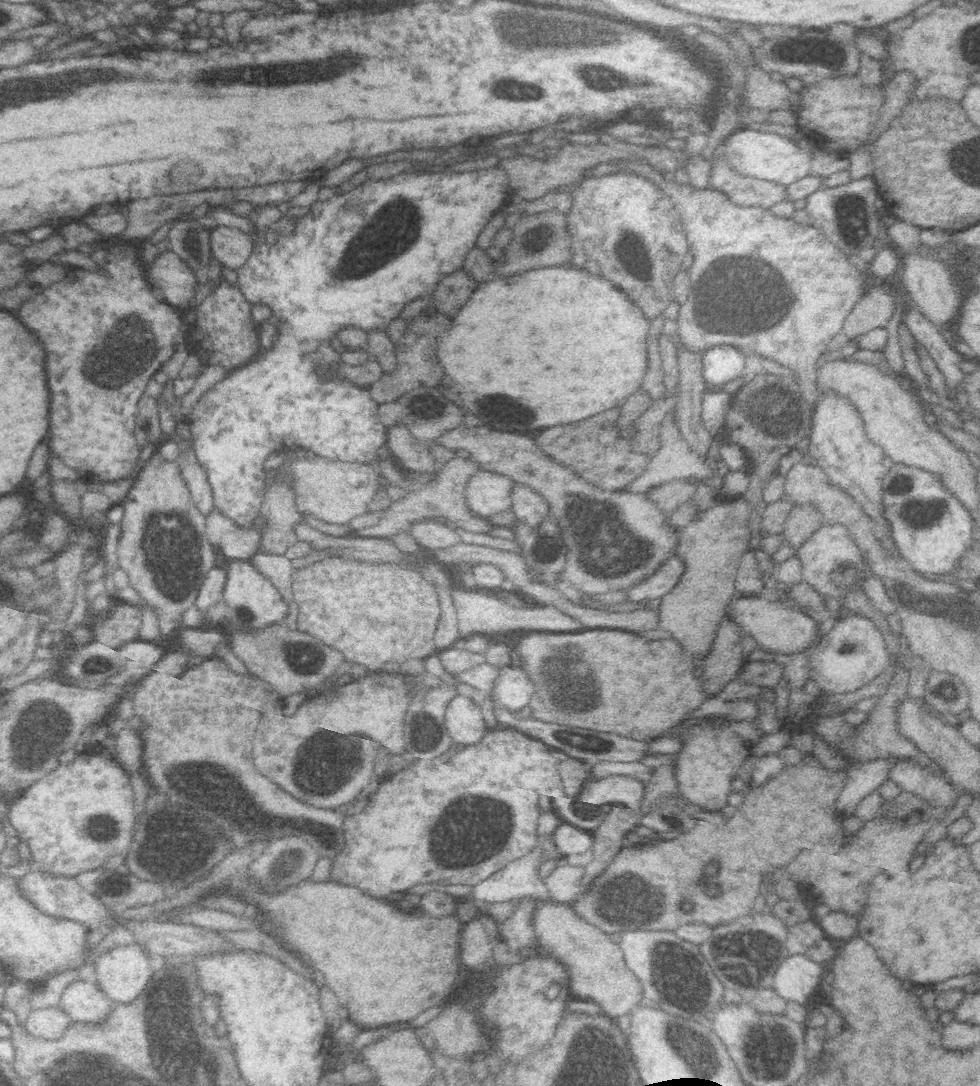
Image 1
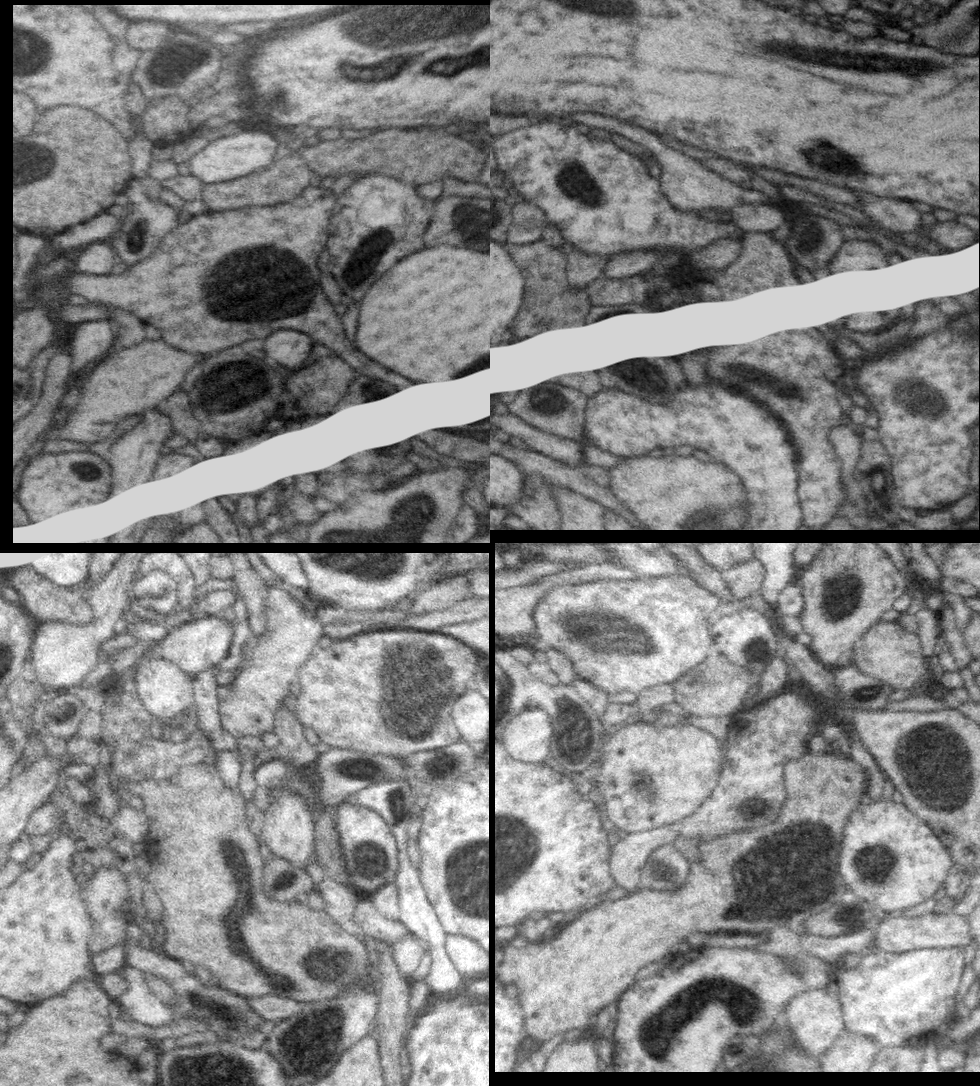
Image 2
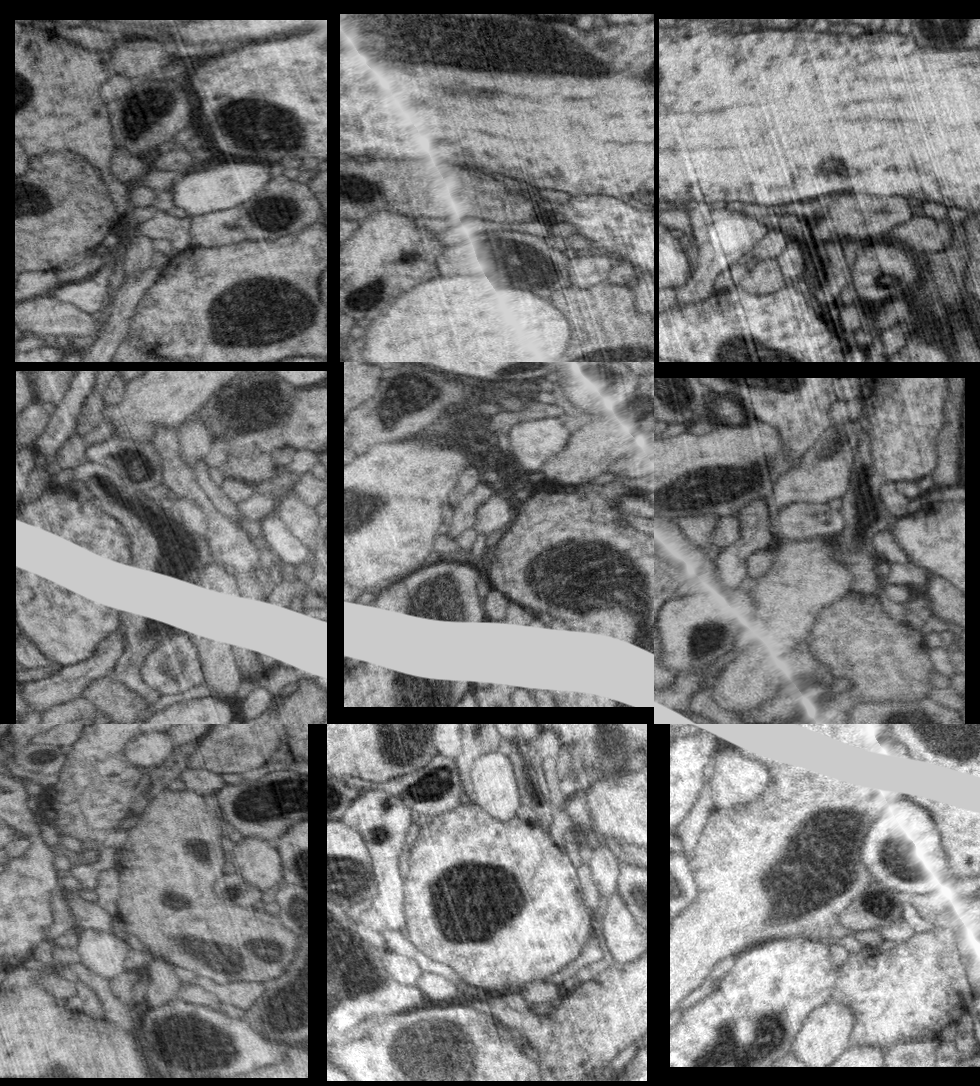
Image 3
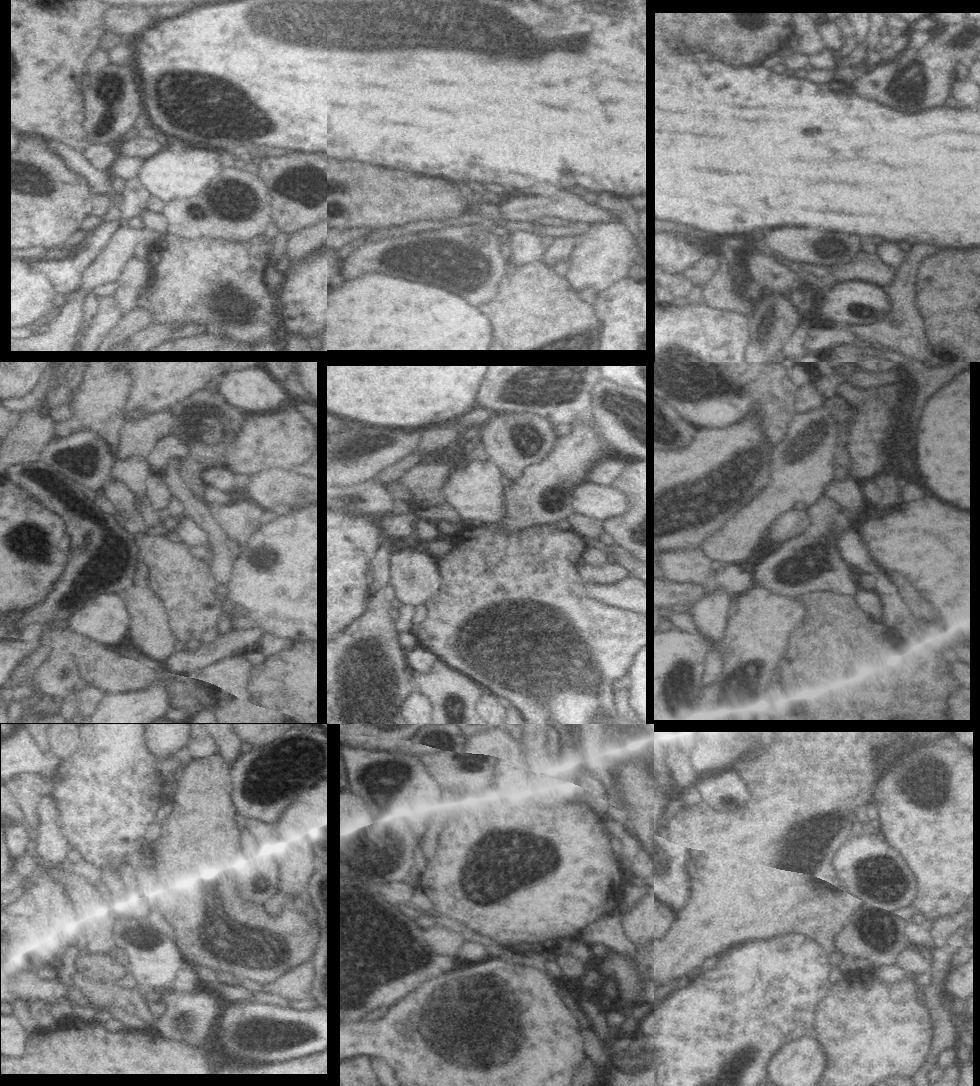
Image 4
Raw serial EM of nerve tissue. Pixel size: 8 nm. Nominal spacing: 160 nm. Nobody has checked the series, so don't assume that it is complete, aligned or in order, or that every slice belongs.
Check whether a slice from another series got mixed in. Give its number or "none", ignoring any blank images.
none

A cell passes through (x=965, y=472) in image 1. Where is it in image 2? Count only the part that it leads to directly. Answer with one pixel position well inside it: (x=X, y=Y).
(x=138, y=378)

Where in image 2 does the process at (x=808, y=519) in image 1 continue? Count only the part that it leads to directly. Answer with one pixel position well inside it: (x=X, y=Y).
(x=203, y=537)

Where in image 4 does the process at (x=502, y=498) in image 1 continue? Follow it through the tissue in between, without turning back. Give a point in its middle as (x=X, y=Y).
(x=476, y=492)

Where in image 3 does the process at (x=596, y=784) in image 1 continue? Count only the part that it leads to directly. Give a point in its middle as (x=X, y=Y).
(x=332, y=861)

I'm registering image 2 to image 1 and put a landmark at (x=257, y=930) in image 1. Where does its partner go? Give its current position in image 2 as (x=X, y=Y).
(x=694, y=940)

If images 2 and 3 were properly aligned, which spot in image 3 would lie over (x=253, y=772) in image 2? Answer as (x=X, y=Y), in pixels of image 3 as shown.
(x=232, y=789)

